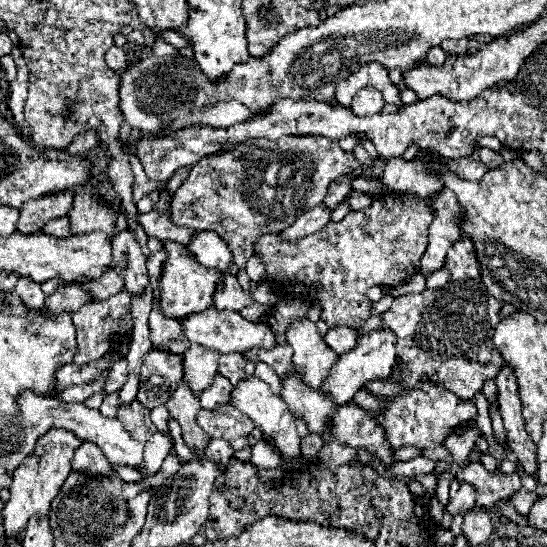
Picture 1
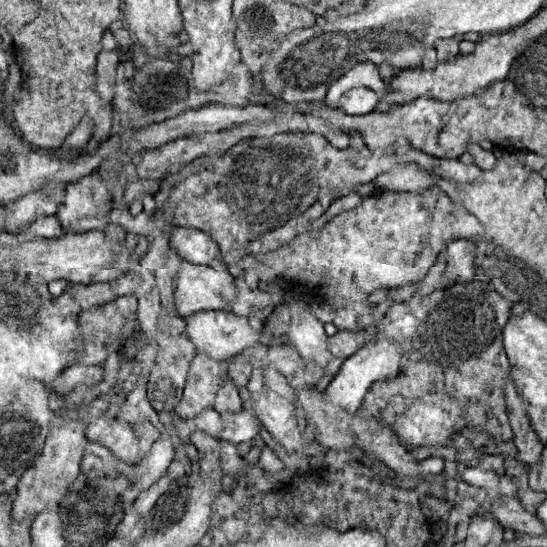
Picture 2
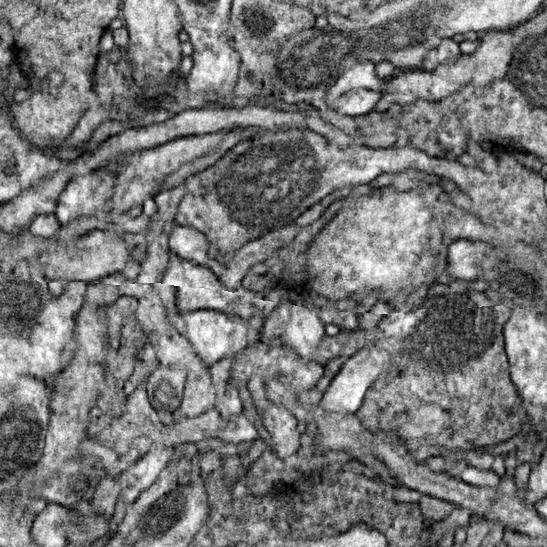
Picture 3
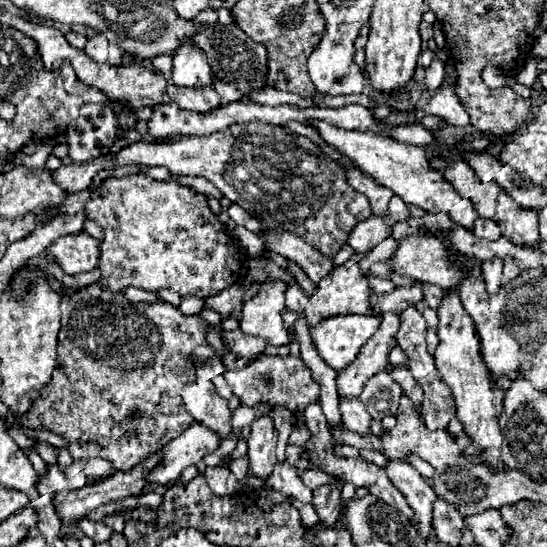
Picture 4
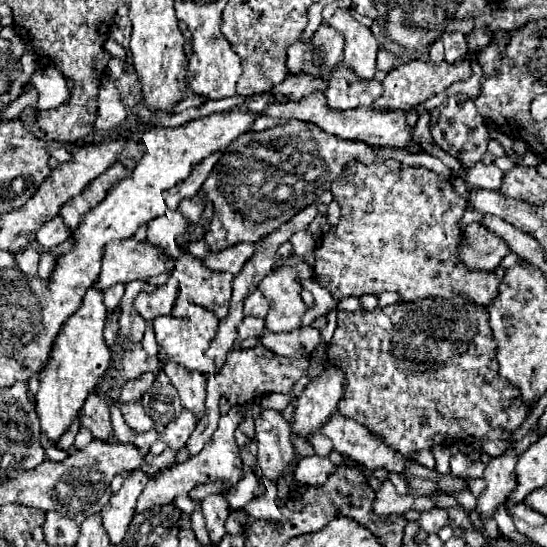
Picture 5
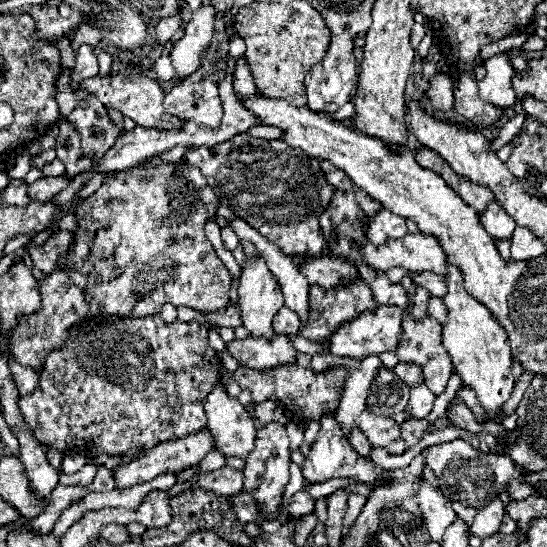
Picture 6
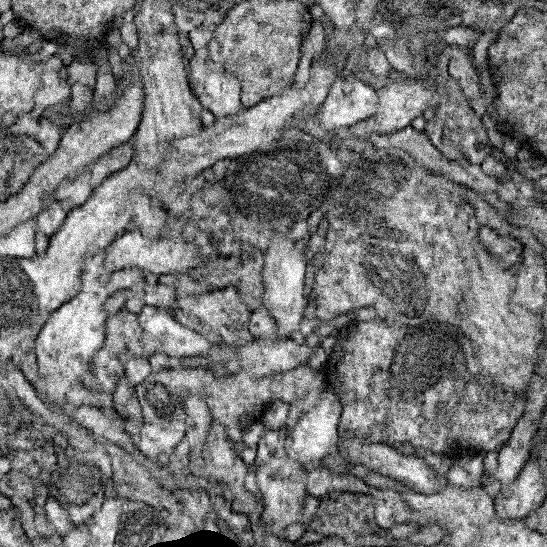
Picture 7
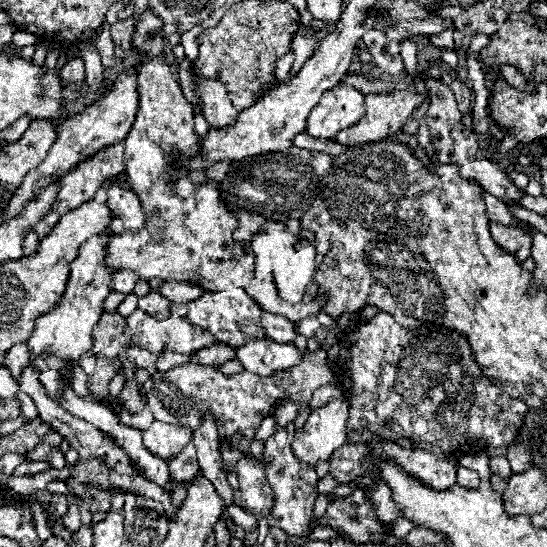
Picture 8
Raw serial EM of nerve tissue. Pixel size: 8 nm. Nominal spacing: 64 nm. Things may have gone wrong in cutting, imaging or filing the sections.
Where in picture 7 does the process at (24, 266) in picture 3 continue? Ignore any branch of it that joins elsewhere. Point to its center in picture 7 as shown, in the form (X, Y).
(20, 242)

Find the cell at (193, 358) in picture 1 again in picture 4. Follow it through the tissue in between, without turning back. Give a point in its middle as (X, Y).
(356, 418)

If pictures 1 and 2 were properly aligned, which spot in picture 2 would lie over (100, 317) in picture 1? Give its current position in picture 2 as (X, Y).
(108, 318)

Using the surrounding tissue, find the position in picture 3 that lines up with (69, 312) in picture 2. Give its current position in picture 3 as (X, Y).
(69, 311)

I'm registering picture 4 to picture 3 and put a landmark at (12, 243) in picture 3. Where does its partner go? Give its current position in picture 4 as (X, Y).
(518, 249)

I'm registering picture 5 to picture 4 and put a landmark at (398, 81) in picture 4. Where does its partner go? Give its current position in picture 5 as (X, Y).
(152, 78)

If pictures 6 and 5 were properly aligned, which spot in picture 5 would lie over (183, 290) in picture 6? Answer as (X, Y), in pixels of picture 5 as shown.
(359, 281)

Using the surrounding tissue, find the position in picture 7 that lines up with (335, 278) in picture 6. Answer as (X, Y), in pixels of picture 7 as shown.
(211, 278)

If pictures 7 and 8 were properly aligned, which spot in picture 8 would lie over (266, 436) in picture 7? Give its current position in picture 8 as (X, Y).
(274, 432)

